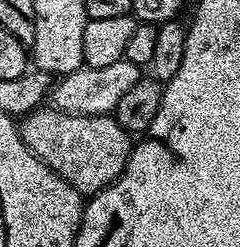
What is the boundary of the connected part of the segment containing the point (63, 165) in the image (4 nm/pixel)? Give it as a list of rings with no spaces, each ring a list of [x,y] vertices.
[[[38,107],[20,118],[19,128],[30,151],[82,195],[98,193],[113,184],[124,173],[129,154],[133,152],[131,134],[113,115],[84,117],[60,113],[52,107]]]

